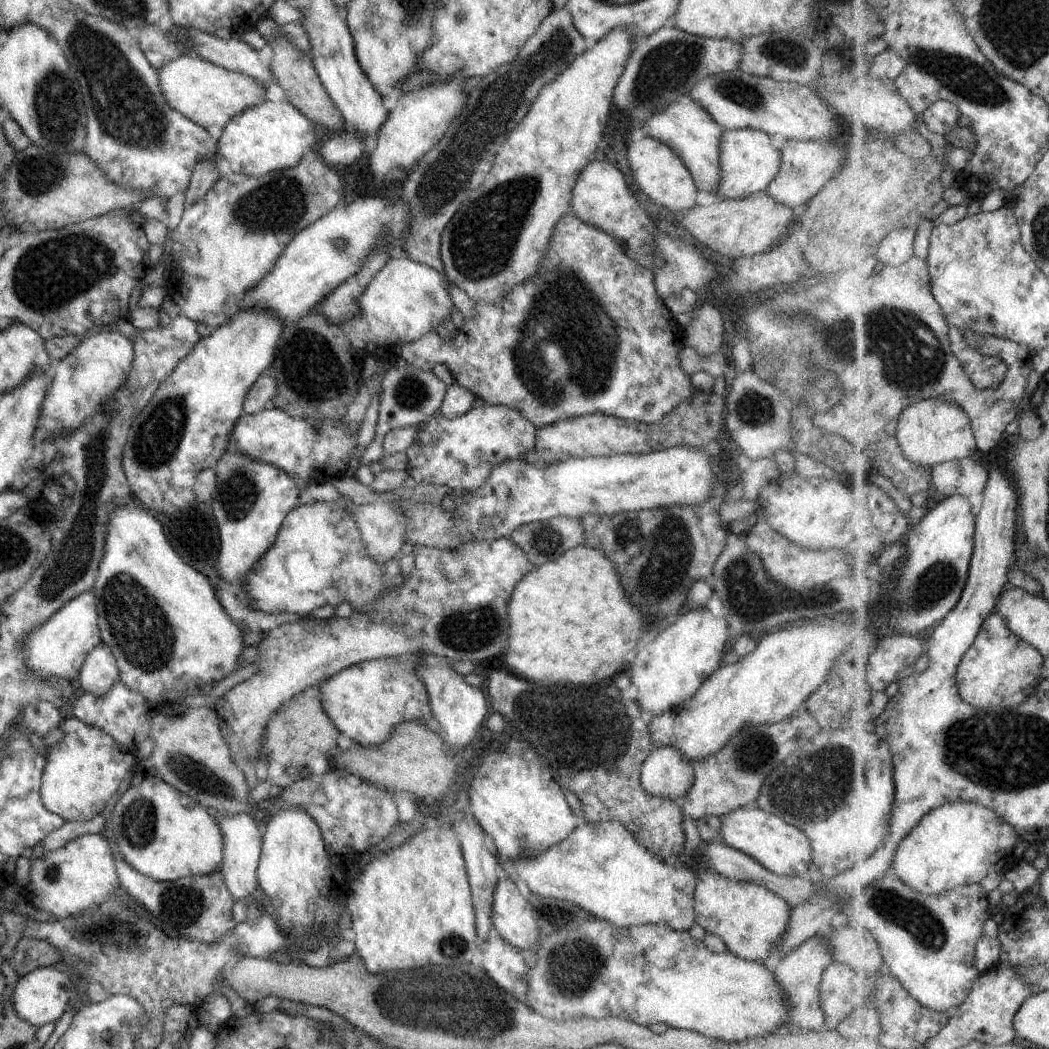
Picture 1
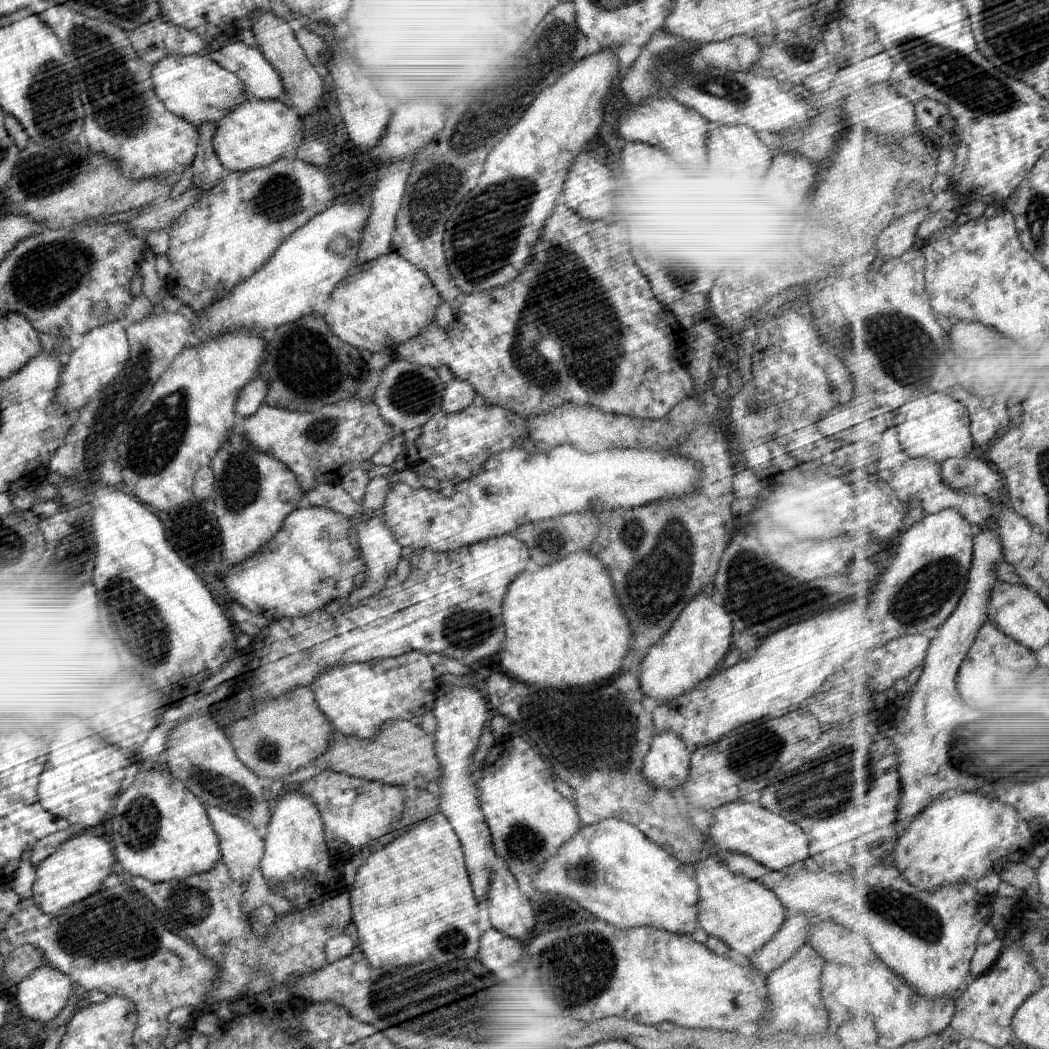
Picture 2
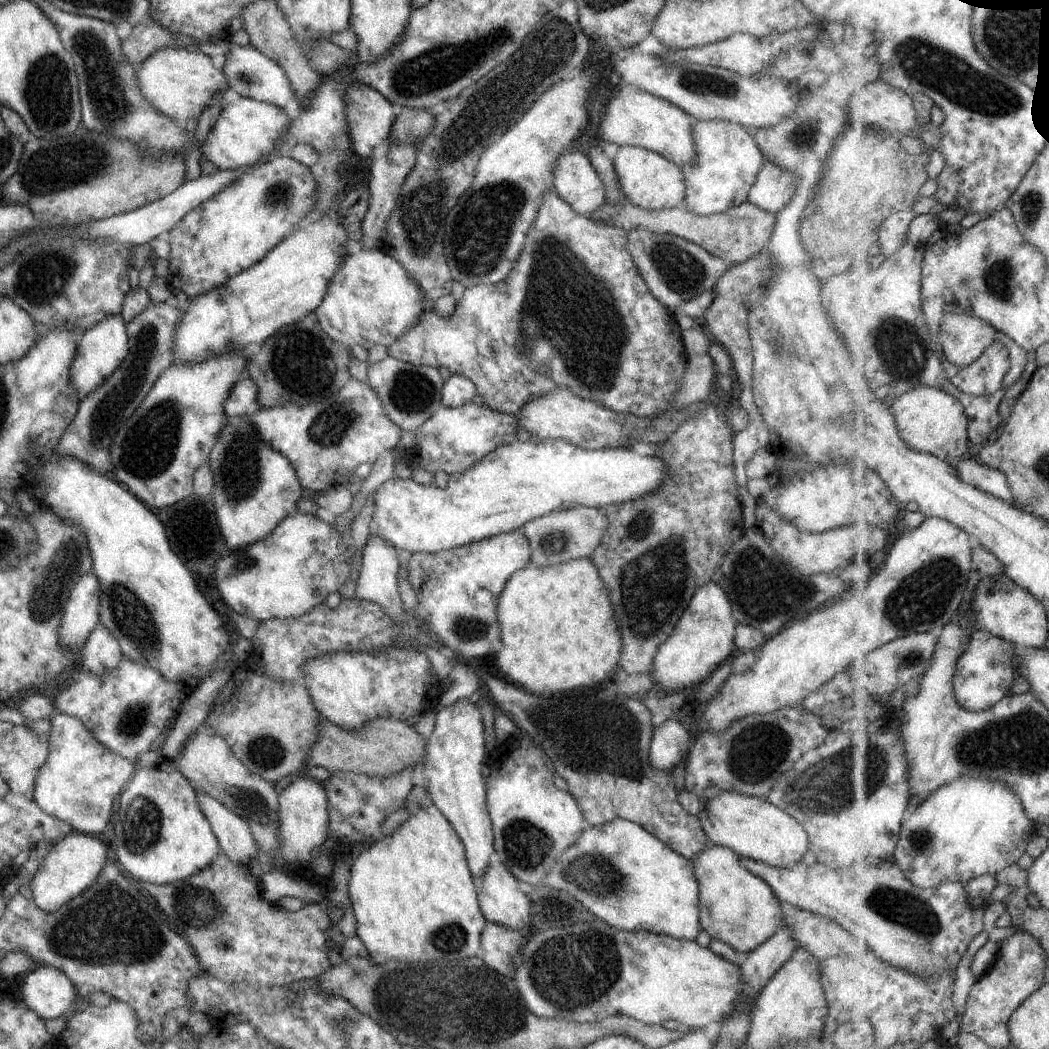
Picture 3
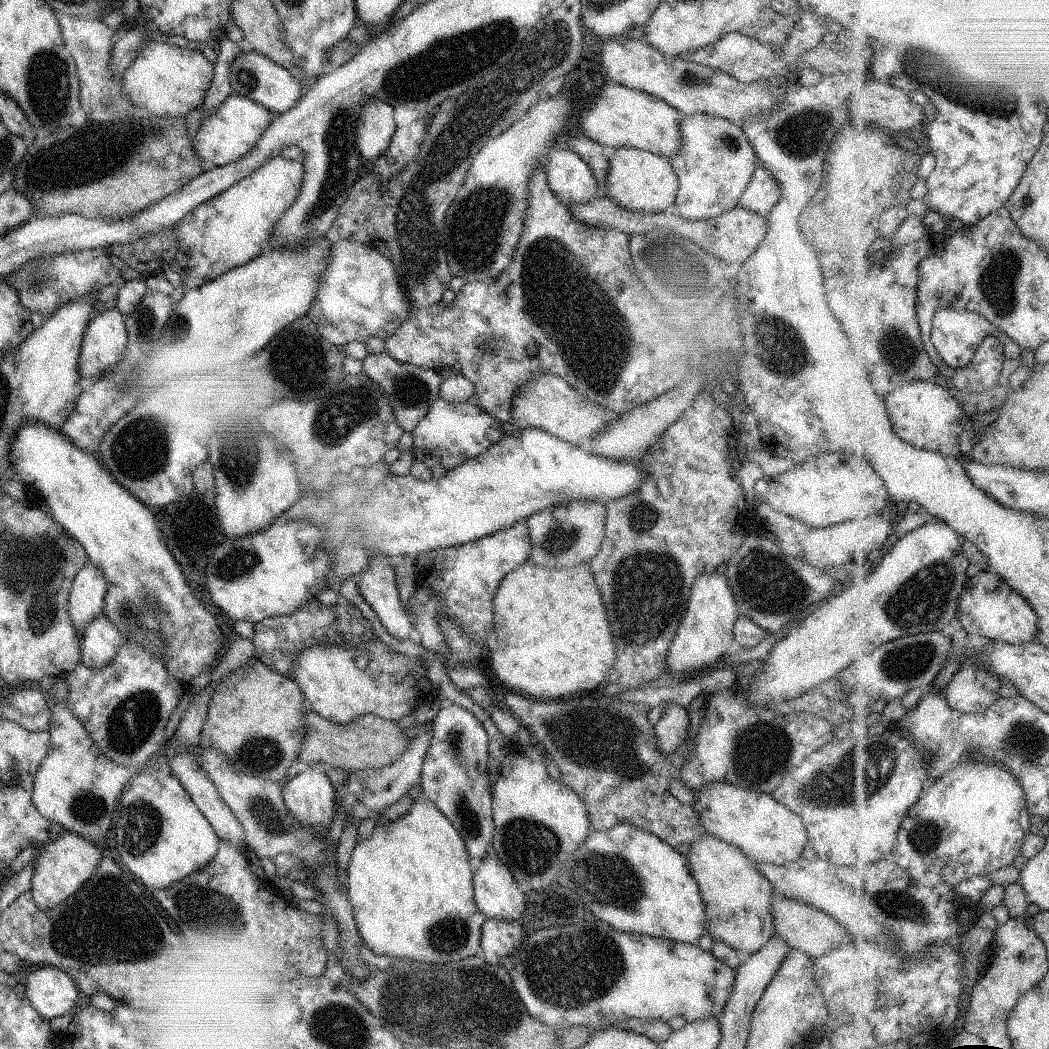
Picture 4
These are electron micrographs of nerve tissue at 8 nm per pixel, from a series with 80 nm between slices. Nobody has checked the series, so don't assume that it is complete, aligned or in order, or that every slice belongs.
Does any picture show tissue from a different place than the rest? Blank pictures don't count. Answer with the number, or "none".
none

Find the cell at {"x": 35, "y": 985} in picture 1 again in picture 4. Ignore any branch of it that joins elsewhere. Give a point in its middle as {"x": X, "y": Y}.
{"x": 52, "y": 993}

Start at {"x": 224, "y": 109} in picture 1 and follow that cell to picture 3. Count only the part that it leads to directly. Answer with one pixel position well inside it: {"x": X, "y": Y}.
{"x": 179, "y": 83}

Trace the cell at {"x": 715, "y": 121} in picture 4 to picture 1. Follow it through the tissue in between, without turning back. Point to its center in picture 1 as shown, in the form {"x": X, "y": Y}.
{"x": 748, "y": 161}

